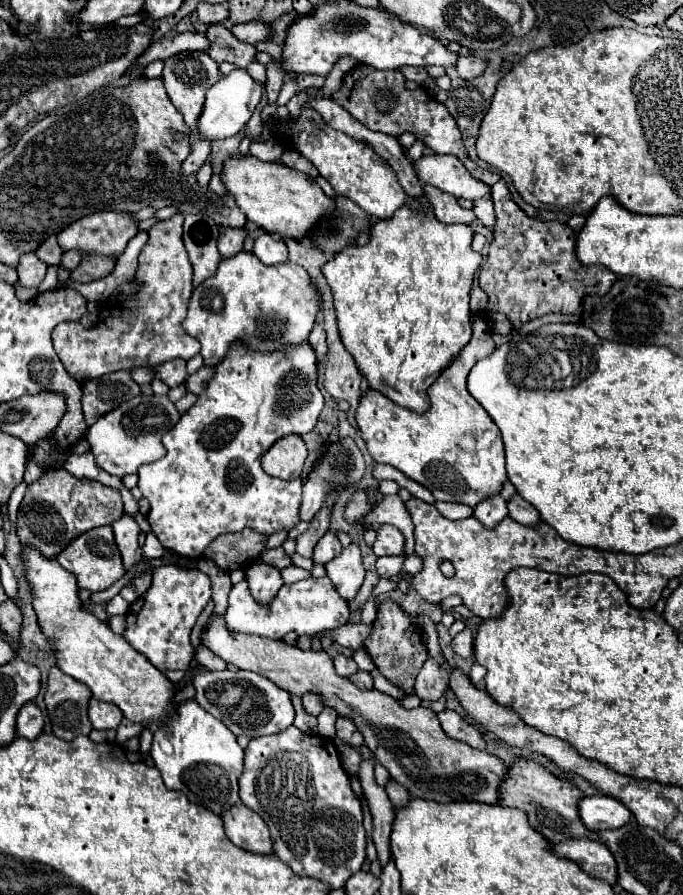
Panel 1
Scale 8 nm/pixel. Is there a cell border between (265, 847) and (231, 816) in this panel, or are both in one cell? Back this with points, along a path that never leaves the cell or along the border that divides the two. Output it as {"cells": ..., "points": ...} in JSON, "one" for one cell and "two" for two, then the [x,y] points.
{"cells":"one","points":[[256,845],[247,834],[232,825]]}

